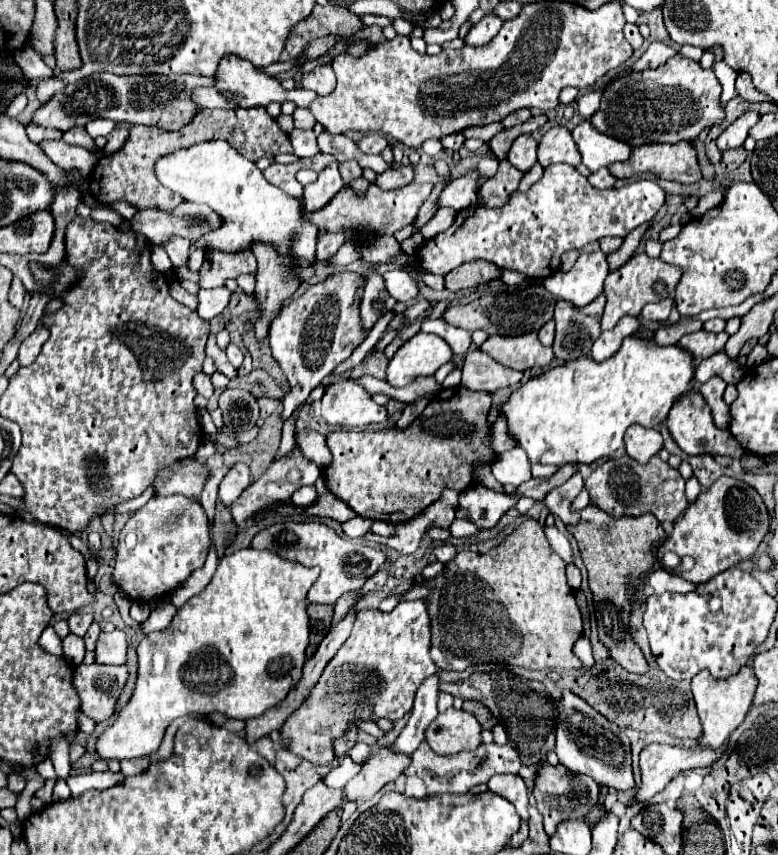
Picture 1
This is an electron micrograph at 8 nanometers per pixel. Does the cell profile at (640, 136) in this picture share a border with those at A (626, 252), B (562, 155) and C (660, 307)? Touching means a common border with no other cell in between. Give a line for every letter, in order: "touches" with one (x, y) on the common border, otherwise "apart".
A: apart
B: apart
C: apart

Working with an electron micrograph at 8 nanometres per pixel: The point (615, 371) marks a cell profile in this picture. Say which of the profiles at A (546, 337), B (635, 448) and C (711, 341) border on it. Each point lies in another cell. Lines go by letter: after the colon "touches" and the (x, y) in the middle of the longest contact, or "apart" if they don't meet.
A: apart
B: touches (631, 426)
C: touches (689, 351)

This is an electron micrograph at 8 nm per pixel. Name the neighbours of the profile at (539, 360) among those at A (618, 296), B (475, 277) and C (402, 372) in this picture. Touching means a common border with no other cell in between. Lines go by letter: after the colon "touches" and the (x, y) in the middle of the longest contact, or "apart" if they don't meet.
A: apart
B: apart
C: apart

